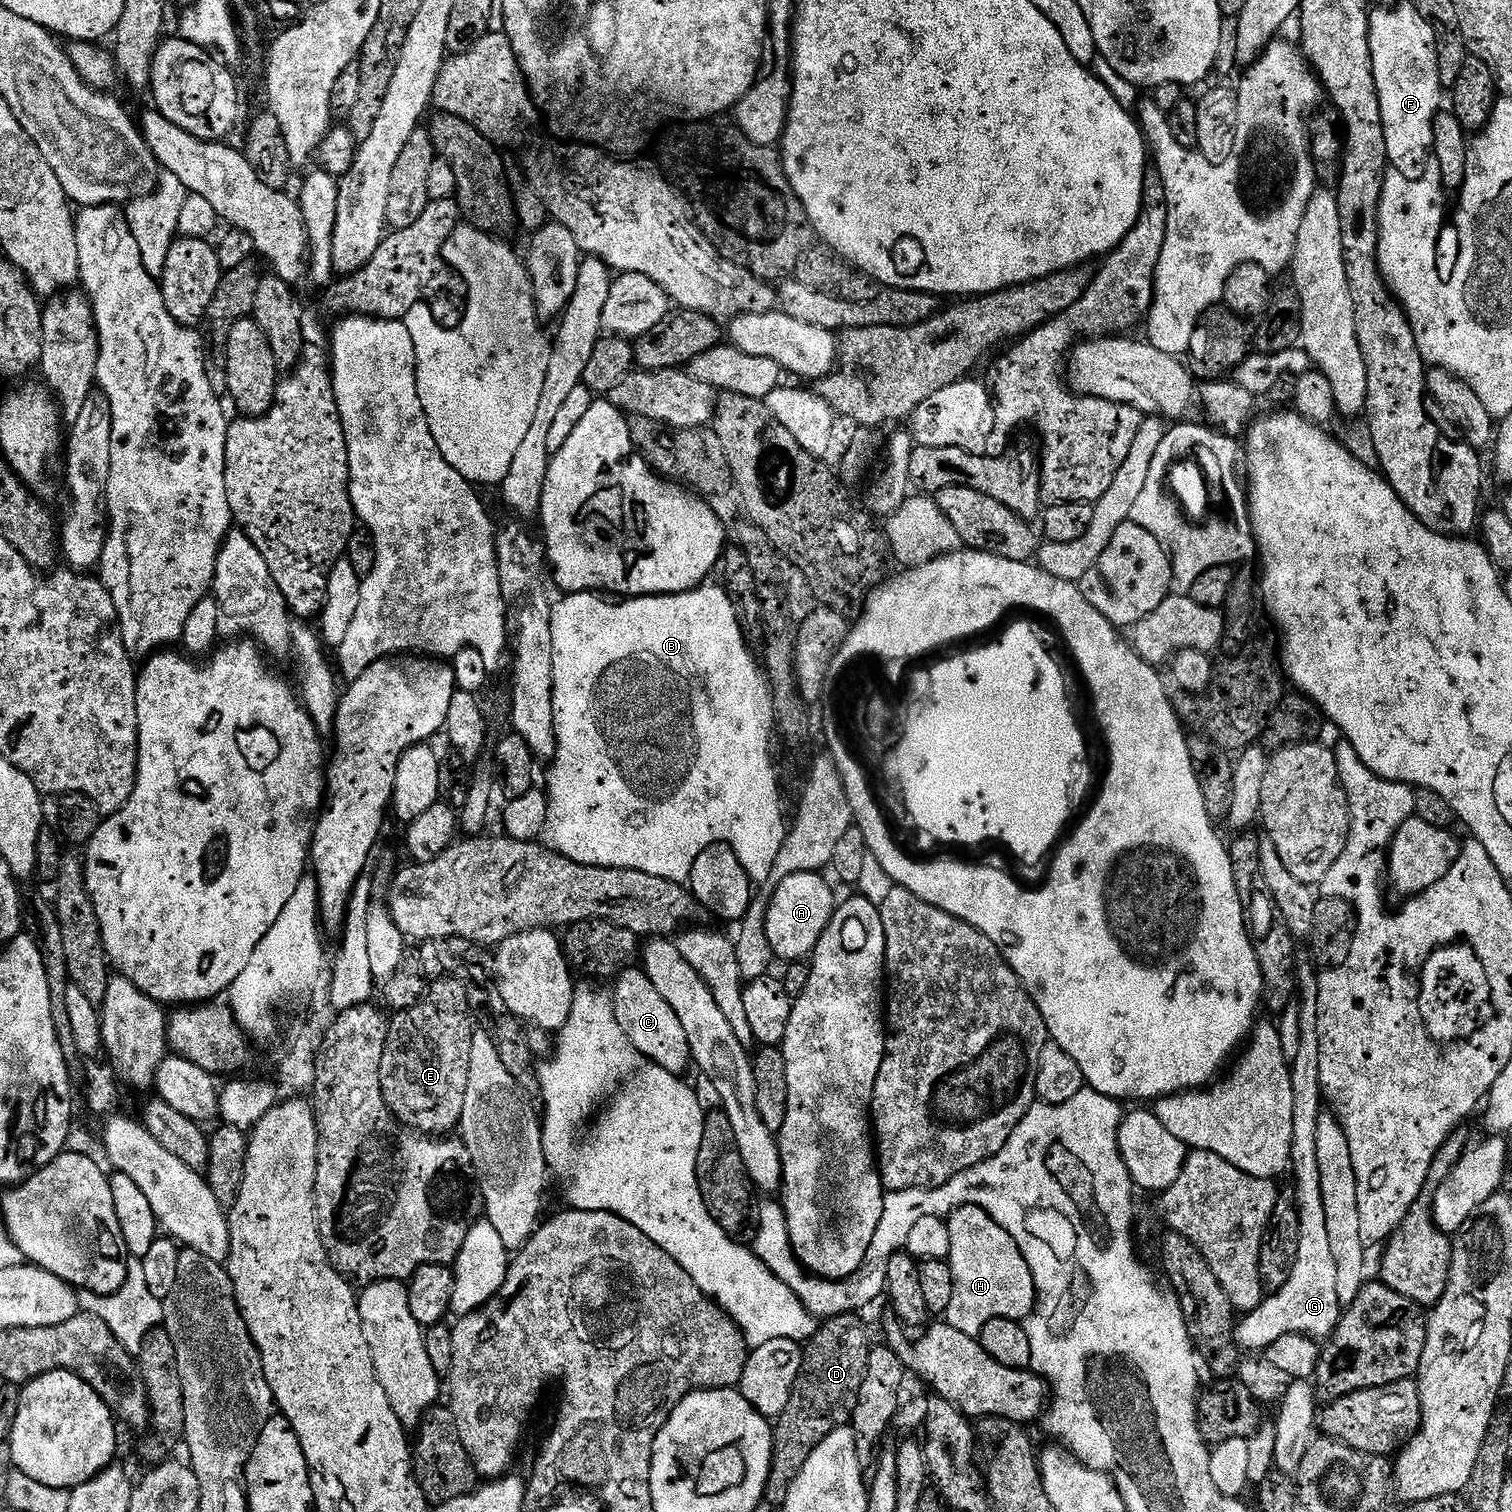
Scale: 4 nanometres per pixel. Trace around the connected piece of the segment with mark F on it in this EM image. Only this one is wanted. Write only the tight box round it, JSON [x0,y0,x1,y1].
[1368,3,1441,179]

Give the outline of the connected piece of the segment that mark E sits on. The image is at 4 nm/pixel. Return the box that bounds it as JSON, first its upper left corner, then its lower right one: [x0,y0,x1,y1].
[380,978,474,1138]

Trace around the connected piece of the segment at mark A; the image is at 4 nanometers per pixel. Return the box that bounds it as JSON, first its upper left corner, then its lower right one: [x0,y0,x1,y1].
[764,872,838,961]

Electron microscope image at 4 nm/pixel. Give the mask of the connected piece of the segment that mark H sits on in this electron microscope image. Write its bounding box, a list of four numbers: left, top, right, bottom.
[946,1204,1036,1337]

